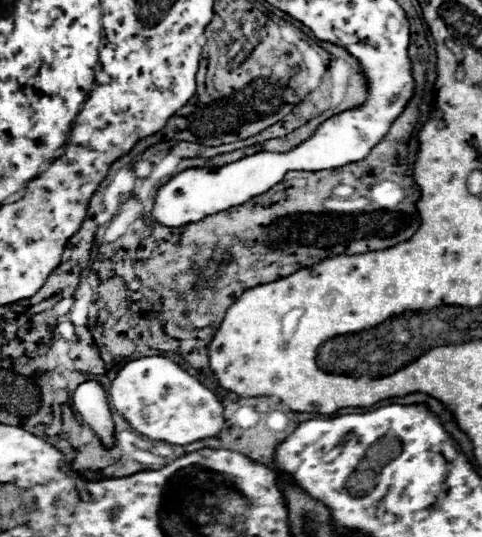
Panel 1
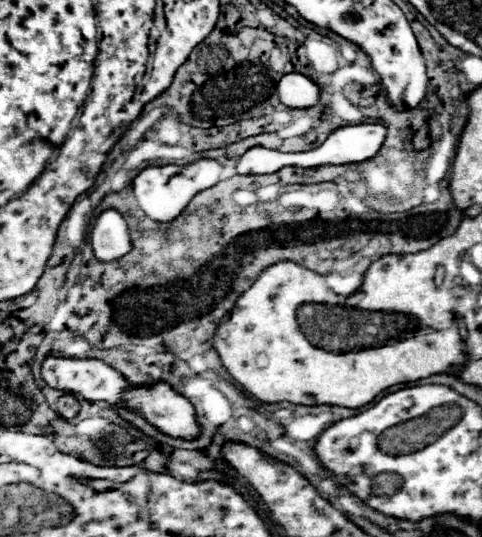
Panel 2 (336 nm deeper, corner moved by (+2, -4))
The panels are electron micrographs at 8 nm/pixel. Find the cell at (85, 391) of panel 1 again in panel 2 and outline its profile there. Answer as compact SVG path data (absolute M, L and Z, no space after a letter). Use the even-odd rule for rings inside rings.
M64 394L64 396L60 396L60 398L58 398L56 406L58 406L58 414L60 414L62 418L74 418L74 416L78 414L80 402L78 402L78 398L76 398L76 396Z

